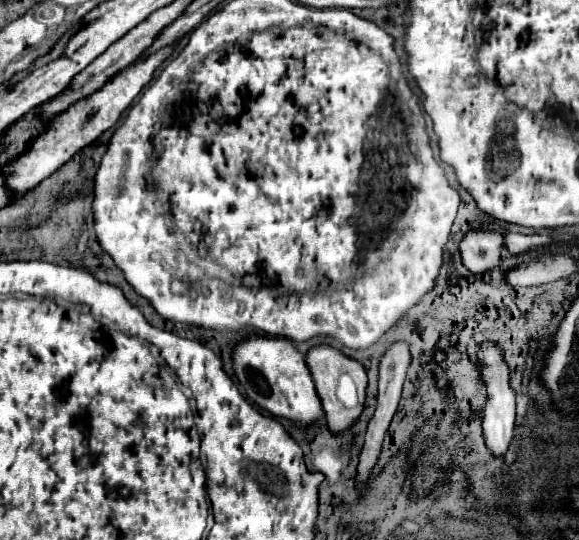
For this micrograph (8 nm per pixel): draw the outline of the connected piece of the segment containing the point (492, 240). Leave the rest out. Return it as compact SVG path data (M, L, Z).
M469 231L459 243L463 265L471 273L493 269L503 251L503 235L497 231Z

